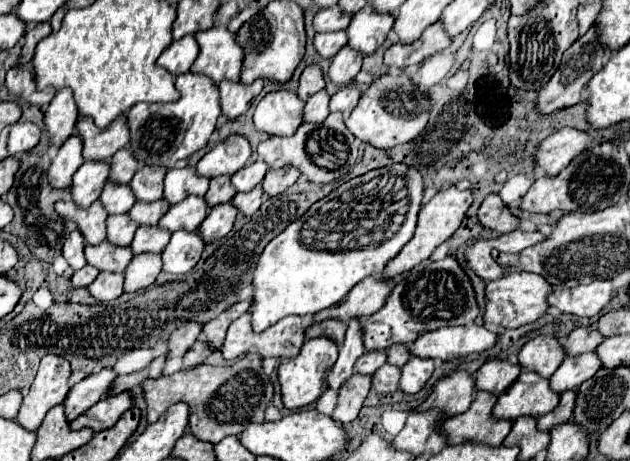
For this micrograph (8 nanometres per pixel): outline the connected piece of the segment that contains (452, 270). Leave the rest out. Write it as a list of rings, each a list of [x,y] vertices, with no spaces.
[[[447,256],[437,262],[427,262],[409,272],[387,298],[385,306],[375,314],[363,318],[363,338],[367,350],[387,350],[393,344],[411,344],[425,332],[433,332],[443,326],[473,324],[479,316],[479,304],[475,290],[459,266],[455,256]]]

